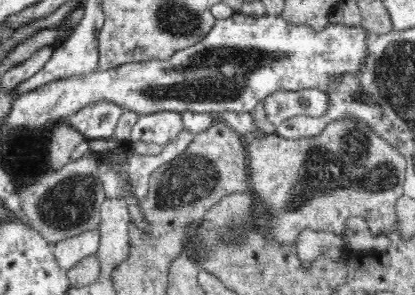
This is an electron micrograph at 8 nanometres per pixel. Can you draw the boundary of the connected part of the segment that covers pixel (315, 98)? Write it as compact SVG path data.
M318 89L275 91L260 103L265 106L267 120L274 126L299 114L321 117L329 109L329 96Z

